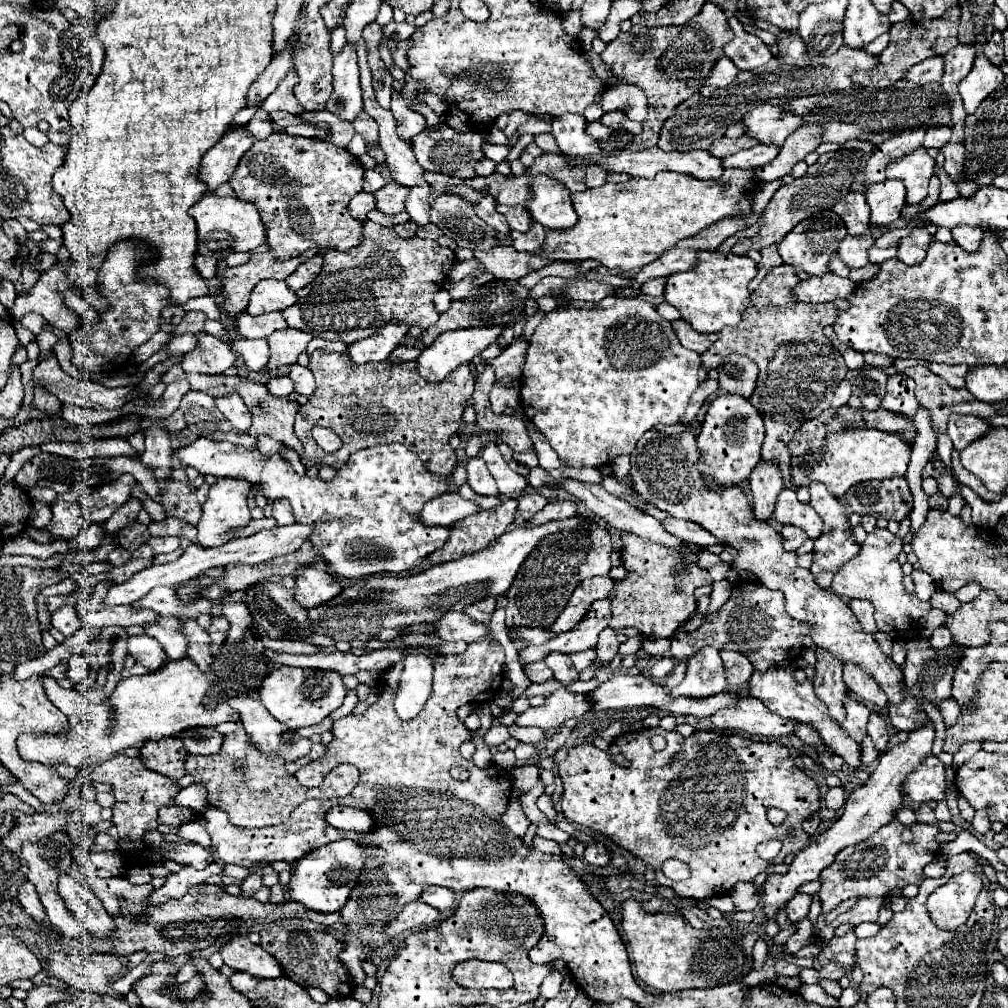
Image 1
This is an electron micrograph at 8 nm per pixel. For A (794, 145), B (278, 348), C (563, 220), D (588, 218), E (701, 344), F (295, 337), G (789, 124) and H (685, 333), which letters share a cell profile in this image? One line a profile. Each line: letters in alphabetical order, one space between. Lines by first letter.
A
B F
C
D
E H
G

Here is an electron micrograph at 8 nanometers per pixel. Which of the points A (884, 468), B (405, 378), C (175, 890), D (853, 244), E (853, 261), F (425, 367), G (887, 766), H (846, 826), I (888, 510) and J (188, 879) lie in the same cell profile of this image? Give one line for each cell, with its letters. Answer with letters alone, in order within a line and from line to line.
A
B
C J
D E
F
G H
I

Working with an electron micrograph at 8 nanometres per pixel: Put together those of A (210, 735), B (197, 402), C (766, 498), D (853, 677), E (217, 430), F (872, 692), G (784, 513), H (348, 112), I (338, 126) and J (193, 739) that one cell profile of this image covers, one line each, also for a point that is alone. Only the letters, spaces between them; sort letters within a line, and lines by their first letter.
A J
B E
C
D F
G
H
I

